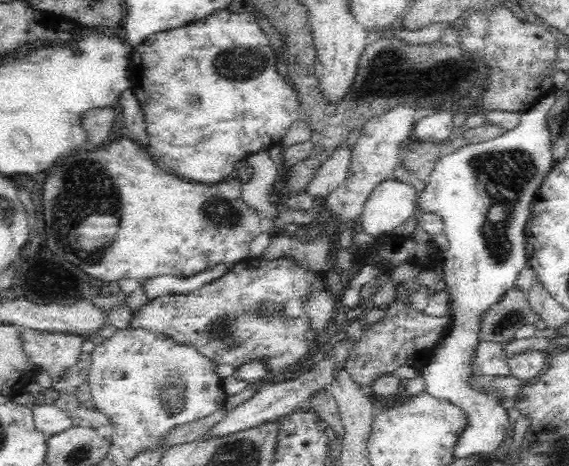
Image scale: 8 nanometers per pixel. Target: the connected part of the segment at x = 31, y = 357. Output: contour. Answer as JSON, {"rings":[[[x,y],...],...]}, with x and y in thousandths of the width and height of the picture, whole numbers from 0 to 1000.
{"rings":[[[49,704],[32,710],[32,727],[46,773],[77,794],[91,815],[102,815],[134,777],[149,723]]]}

